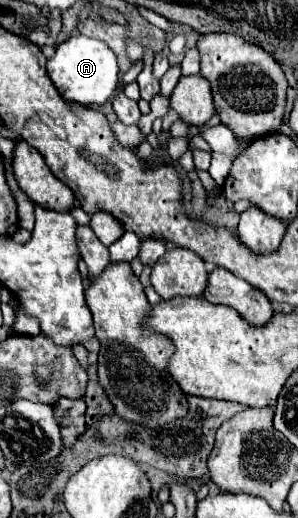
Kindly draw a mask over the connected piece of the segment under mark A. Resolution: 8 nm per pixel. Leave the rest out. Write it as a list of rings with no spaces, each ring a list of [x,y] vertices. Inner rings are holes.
[[[74,35],[70,39],[66,39],[54,53],[52,59],[48,59],[48,75],[52,79],[52,83],[56,85],[56,89],[62,93],[64,99],[68,101],[74,101],[74,103],[80,103],[80,105],[100,105],[100,103],[106,103],[112,93],[116,91],[118,87],[118,59],[116,59],[116,53],[102,41],[102,39],[94,39],[94,37],[86,37],[86,35]]]

